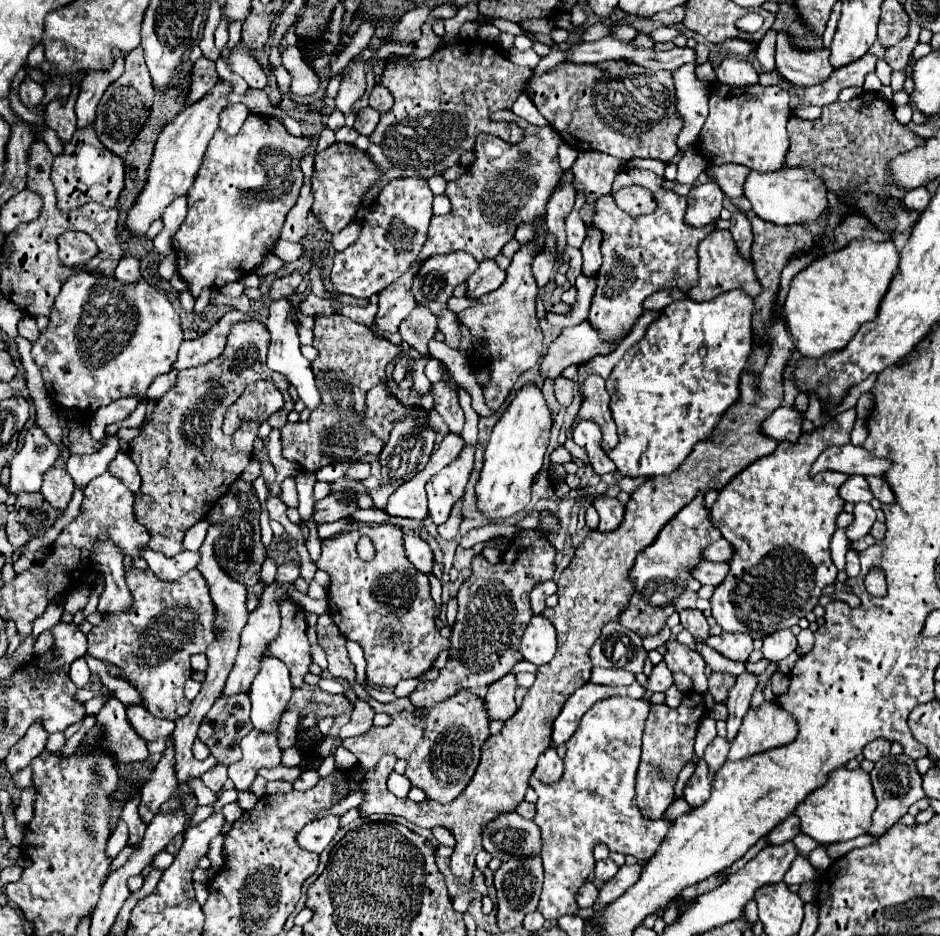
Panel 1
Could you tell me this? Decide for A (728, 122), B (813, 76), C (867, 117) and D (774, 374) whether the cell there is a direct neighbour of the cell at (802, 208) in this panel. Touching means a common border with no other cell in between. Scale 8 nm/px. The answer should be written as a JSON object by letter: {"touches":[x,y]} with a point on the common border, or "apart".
{"A":{"touches":[766,171]},"B":"apart","C":{"touches":[811,171]},"D":{"touches":[780,225]}}

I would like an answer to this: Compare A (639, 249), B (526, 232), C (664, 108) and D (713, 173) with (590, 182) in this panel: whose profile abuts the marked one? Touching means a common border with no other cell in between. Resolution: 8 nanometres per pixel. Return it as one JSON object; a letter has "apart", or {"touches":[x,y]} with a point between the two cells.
{"A":{"touches":[616,176]},"B":"apart","C":{"touches":[605,153]},"D":"apart"}

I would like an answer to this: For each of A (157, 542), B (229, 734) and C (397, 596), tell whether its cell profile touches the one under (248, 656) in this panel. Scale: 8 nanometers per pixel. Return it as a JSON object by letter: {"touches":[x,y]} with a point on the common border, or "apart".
{"A":"apart","B":{"touches":[235,694]},"C":{"touches":[328,603]}}

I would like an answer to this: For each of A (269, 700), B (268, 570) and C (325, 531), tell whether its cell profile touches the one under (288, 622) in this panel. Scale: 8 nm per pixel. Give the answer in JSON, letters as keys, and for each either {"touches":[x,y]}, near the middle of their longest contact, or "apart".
{"A":{"touches":[285,665]},"B":"apart","C":"apart"}

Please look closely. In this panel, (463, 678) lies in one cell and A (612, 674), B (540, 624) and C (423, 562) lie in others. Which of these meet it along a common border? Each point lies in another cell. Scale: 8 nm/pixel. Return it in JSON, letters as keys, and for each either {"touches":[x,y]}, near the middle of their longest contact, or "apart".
{"A":"apart","B":{"touches":[522,637]},"C":"apart"}

